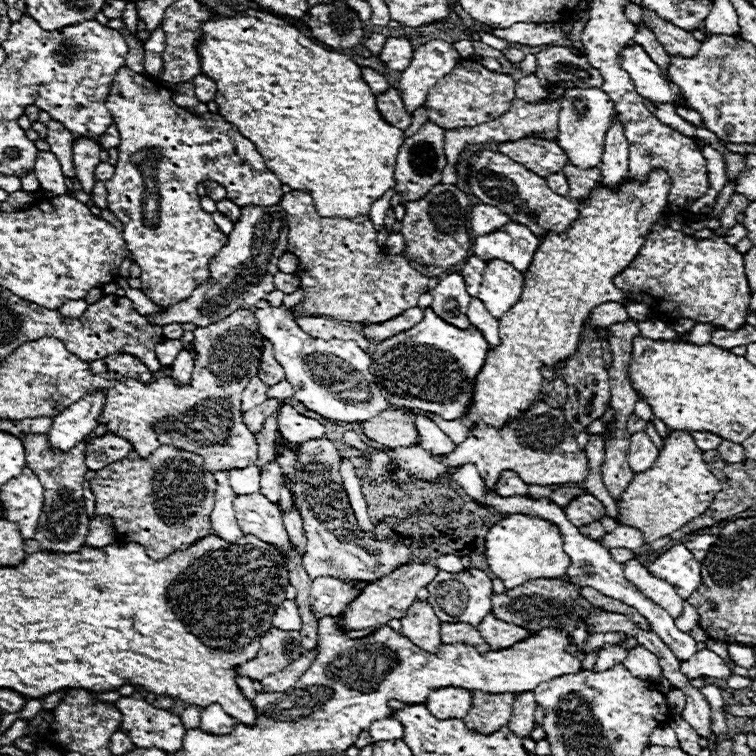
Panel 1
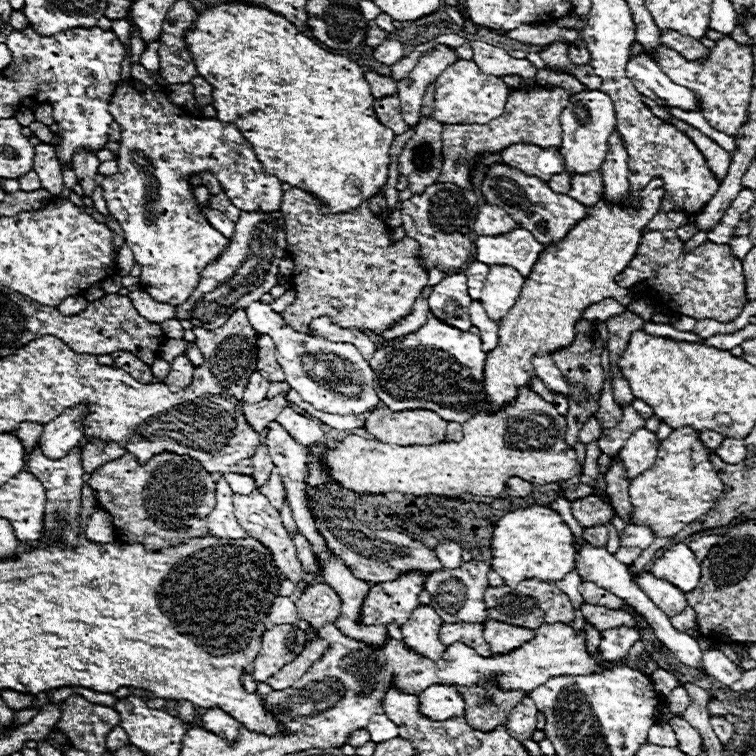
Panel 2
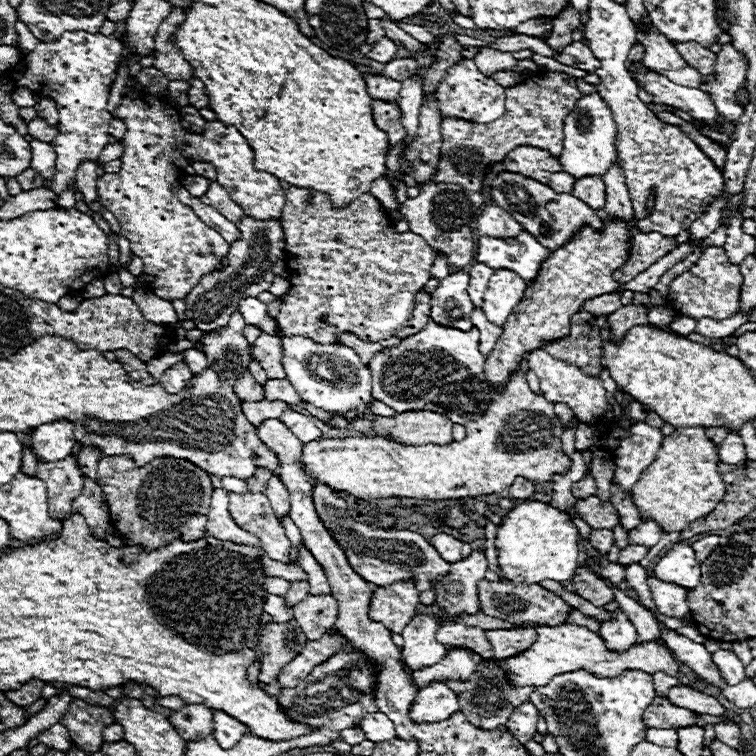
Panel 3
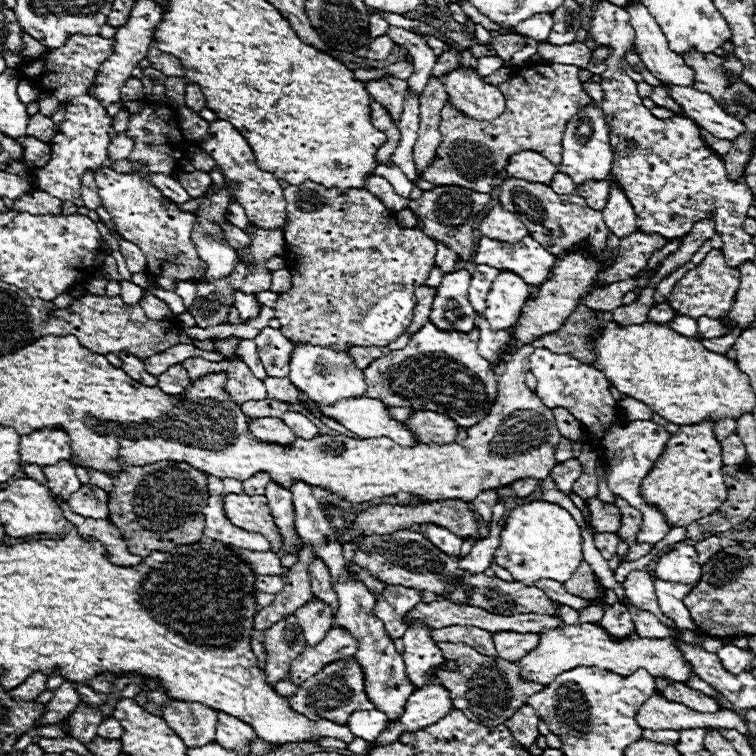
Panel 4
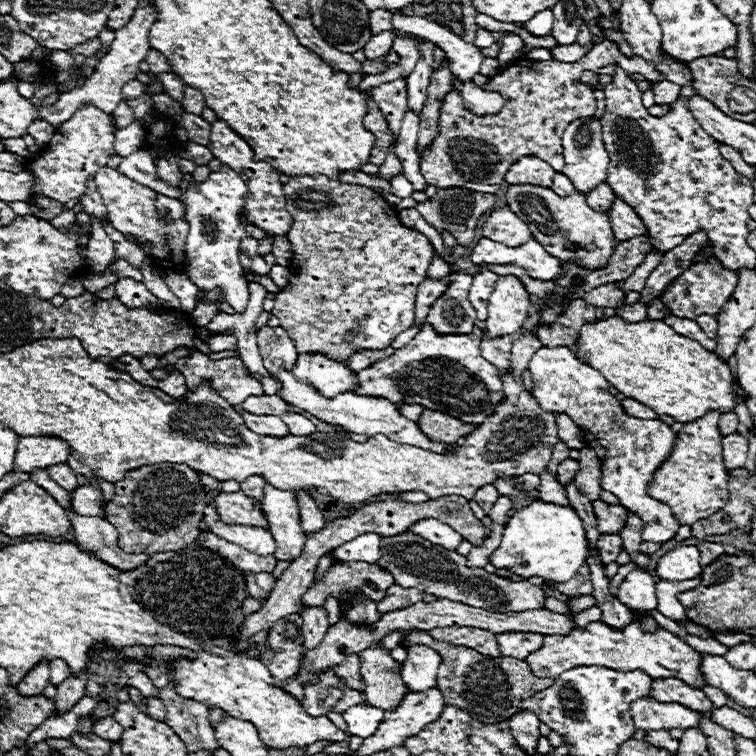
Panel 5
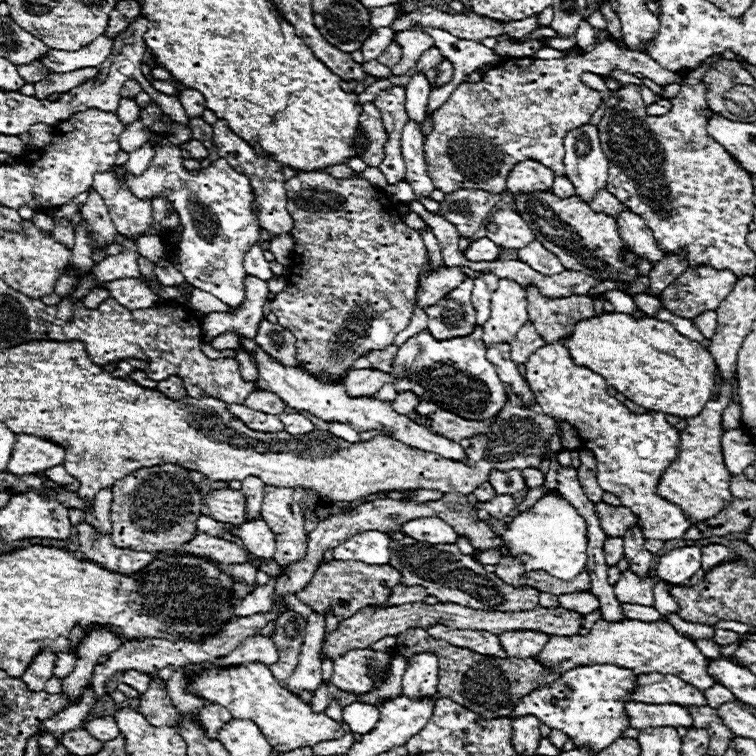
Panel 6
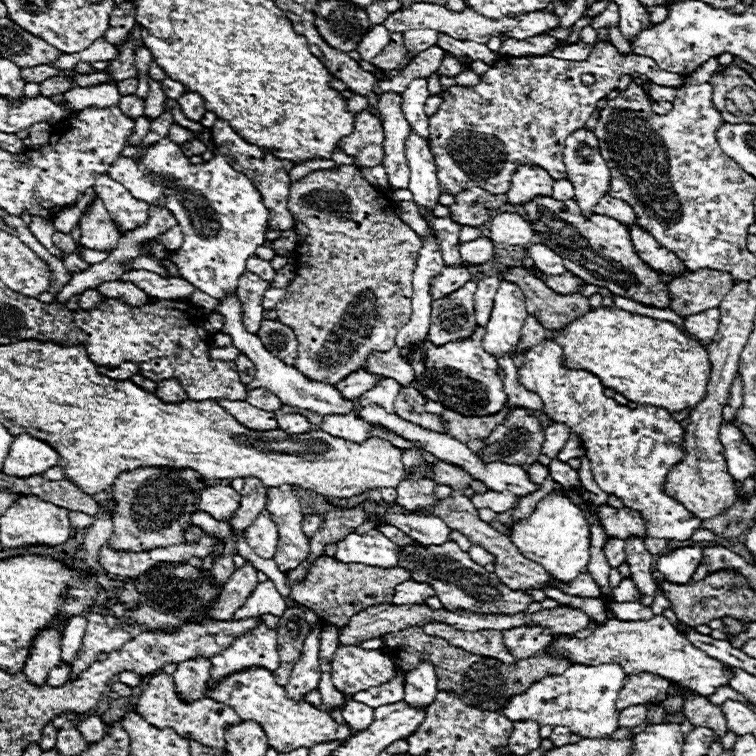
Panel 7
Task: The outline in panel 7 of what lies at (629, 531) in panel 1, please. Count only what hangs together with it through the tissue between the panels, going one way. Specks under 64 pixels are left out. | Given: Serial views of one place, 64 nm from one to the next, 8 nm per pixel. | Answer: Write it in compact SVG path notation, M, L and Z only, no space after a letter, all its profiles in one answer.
M544 340L526 352L518 368L518 382L542 398L544 412L552 420L568 424L570 430L580 436L594 482L606 494L618 496L626 508L642 512L650 538L690 540L690 536L702 528L700 518L664 492L668 472L686 456L684 428L666 408L638 404L638 408L632 410L616 404L604 396L598 376L566 368L562 364L562 348L552 340Z

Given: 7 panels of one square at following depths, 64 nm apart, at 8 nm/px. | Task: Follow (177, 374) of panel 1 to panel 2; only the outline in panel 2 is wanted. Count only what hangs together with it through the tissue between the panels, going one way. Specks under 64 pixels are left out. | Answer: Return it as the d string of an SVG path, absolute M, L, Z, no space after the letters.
M182 354L172 362L172 368L168 372L168 376L164 378L164 384L170 388L170 392L178 392L182 388L186 388L192 382L192 370L194 366L190 364L190 360Z

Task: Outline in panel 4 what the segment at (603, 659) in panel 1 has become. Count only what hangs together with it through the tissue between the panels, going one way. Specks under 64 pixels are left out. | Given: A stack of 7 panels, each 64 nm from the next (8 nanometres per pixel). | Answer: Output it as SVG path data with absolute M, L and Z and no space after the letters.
M620 602L612 606L604 606L604 618L598 624L602 624L602 628L606 628L606 632L610 632L610 636L616 638L626 638L630 632L634 632L632 616L628 608Z

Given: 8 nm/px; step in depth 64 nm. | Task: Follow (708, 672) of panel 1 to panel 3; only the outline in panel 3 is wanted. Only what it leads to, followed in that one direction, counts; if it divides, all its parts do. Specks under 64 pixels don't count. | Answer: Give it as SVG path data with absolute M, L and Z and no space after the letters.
M718 650L712 654L712 660L730 684L736 684L744 678L744 664L732 650Z

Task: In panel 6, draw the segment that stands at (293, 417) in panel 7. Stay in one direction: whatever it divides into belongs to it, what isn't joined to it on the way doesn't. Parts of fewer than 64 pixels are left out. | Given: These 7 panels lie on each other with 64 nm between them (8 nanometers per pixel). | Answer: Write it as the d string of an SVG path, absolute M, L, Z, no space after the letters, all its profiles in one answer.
M282 412L282 414L280 414L280 420L282 420L282 424L284 424L284 430L286 430L288 434L292 434L292 436L308 434L308 432L314 430L314 424L312 424L308 418L304 418L302 414L298 414L298 412L292 412L292 414Z

